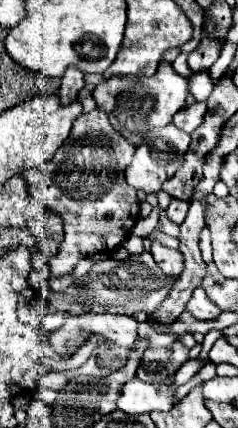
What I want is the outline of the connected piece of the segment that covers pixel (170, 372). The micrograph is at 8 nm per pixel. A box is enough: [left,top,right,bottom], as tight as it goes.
[137,348,181,384]

